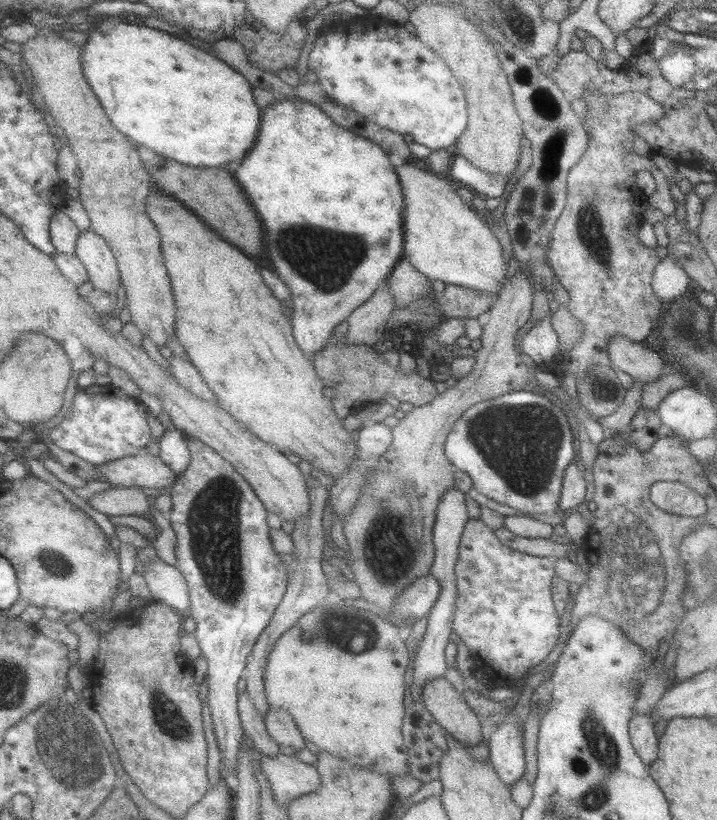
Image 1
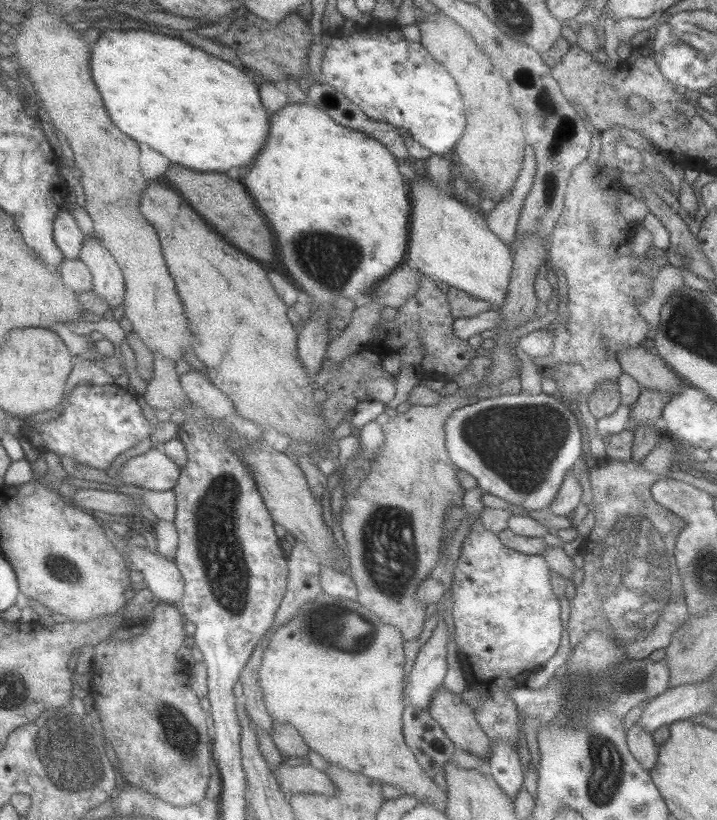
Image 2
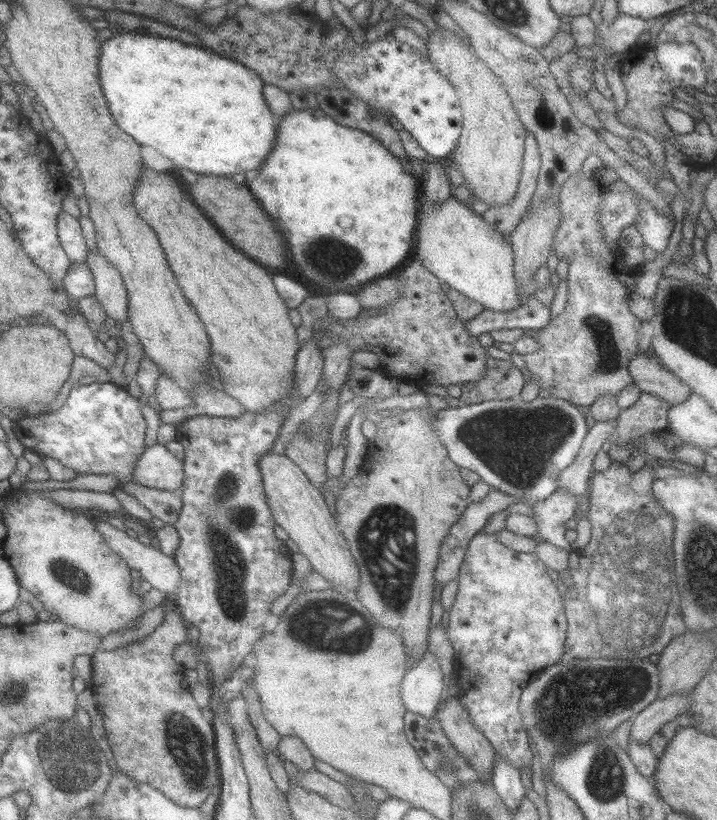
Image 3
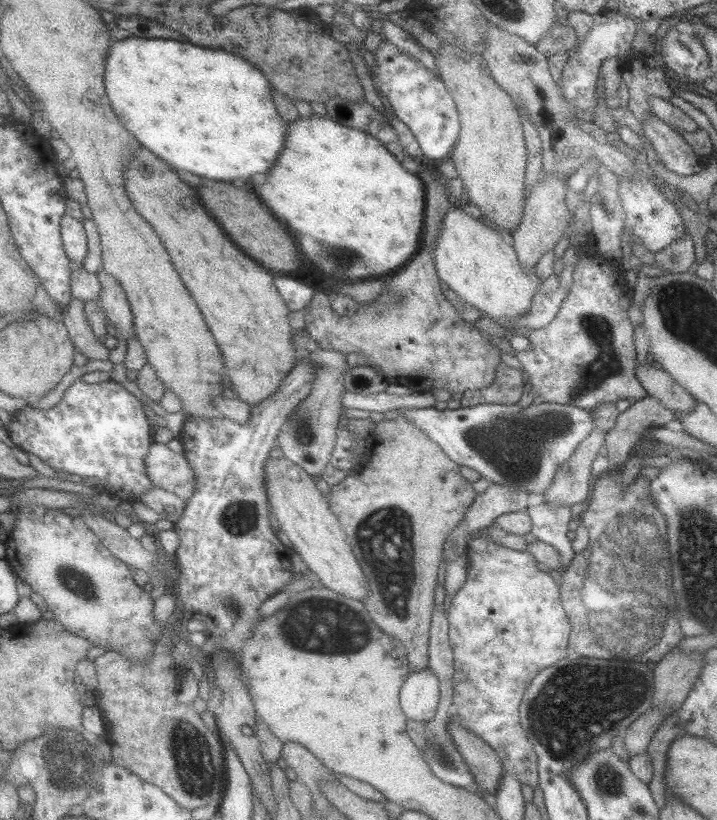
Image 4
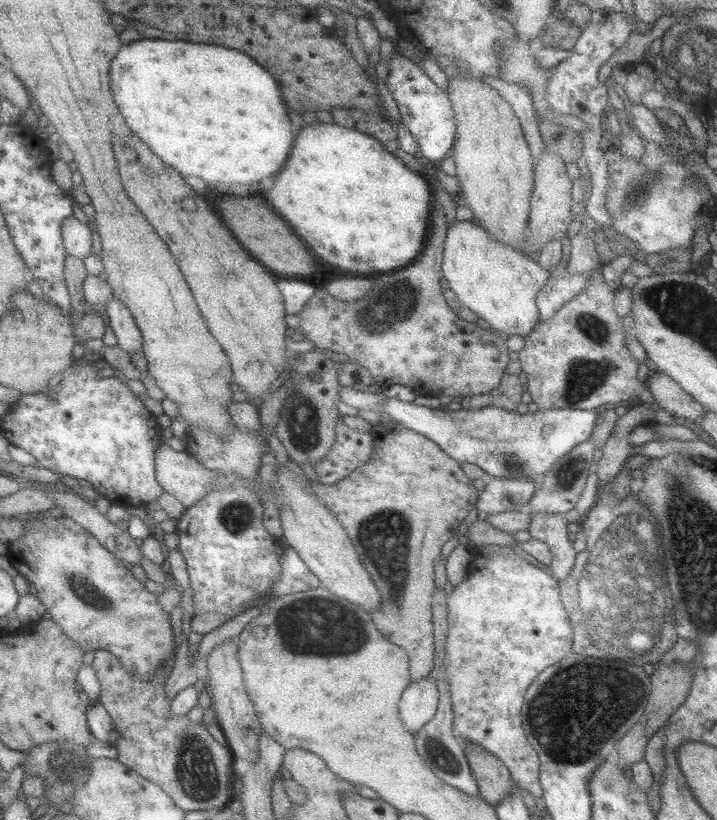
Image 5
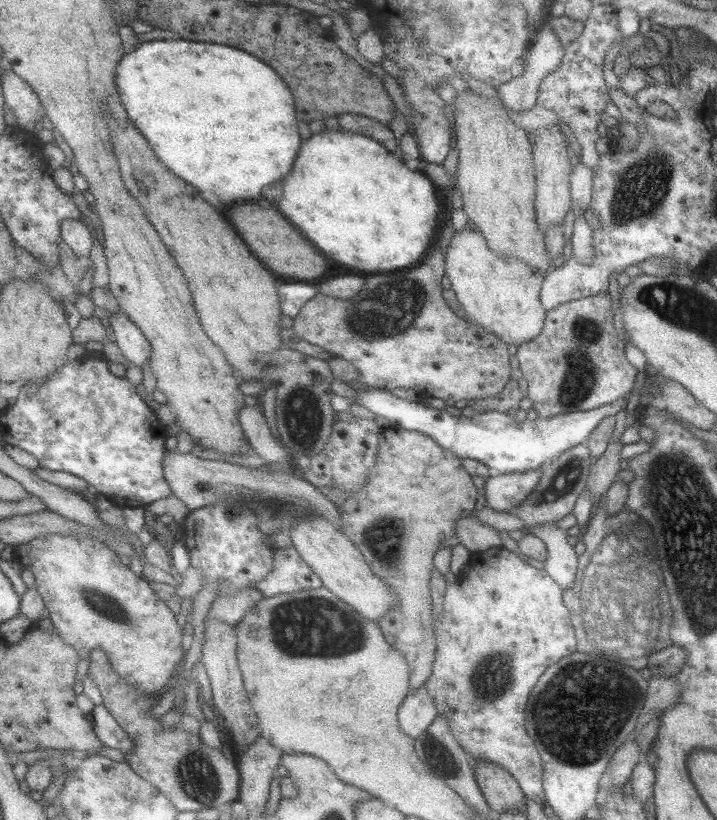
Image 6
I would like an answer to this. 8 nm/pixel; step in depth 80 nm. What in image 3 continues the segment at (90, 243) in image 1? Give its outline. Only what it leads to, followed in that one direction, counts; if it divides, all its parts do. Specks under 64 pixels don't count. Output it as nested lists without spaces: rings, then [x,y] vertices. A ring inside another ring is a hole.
[[[91,251],[86,262],[92,268],[96,296],[108,312],[108,316],[120,322],[129,321],[129,295],[121,271],[101,252]]]

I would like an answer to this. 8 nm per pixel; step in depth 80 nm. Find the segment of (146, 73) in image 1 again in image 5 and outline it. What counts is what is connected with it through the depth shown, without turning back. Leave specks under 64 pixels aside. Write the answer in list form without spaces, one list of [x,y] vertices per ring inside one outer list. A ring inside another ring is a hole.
[[[140,39],[127,43],[121,47],[117,56],[112,60],[112,69],[110,72],[111,83],[113,86],[113,97],[124,114],[125,120],[133,129],[137,138],[144,142],[153,154],[157,154],[163,162],[169,162],[181,176],[197,176],[207,184],[255,184],[261,178],[273,176],[285,162],[285,154],[289,154],[289,146],[293,142],[293,132],[291,126],[294,123],[289,120],[286,113],[287,105],[283,102],[283,97],[279,93],[279,85],[271,74],[263,70],[257,64],[257,61],[238,50],[225,48],[224,46],[185,42],[176,39],[174,41],[159,39]]]

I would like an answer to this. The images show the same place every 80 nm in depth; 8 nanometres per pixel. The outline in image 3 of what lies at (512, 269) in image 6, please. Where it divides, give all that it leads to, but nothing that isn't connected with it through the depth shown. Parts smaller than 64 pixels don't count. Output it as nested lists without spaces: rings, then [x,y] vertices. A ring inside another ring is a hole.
[[[420,190],[417,202],[419,214],[416,216],[417,228],[410,259],[418,260],[441,282],[446,282],[451,289],[483,305],[485,309],[505,313],[521,306],[512,271],[512,248],[501,234],[488,226],[482,215],[475,214],[469,203],[462,203],[454,196],[434,205]]]

